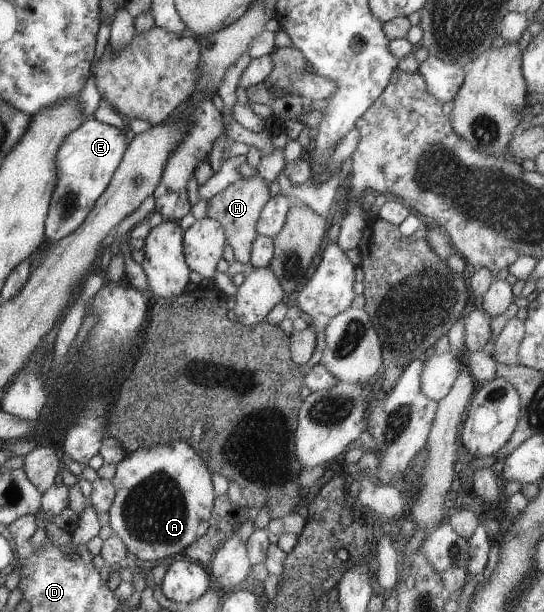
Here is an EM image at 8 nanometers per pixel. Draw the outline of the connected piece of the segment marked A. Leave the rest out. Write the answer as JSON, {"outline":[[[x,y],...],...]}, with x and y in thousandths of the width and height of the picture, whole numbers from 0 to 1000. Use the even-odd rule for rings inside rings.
{"outline":[[[320,721],[301,730],[279,730],[279,734],[257,730],[246,740],[232,742],[211,761],[213,775],[202,784],[211,797],[211,812],[197,833],[202,846],[200,859],[208,873],[217,874],[228,887],[233,900],[246,907],[250,917],[298,917],[305,910],[335,902],[379,871],[393,835],[395,810],[388,776],[379,770],[368,747],[342,724]]]}

